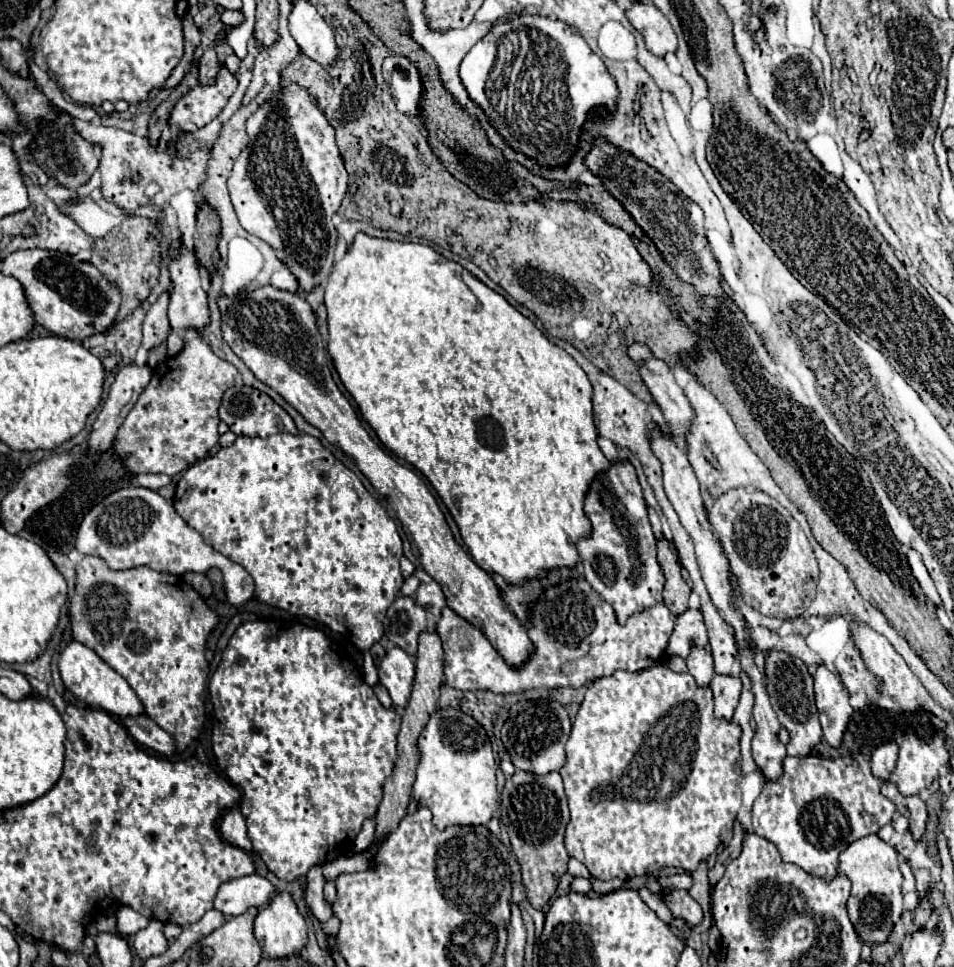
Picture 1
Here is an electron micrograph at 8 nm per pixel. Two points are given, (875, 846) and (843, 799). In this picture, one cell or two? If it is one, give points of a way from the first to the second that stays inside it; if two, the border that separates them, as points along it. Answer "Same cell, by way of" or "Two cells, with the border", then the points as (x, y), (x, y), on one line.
Two cells, with the border (839, 872), (839, 855), (850, 845), (850, 842), (855, 842), (857, 839), (862, 839), (873, 833), (877, 834)

